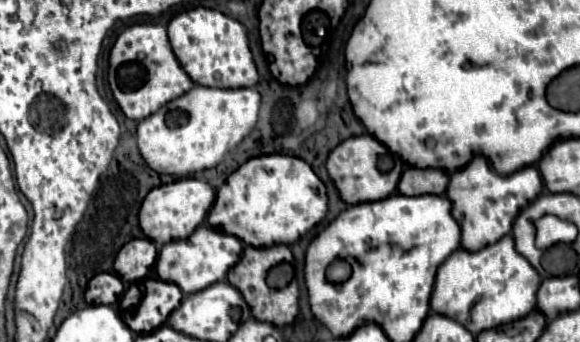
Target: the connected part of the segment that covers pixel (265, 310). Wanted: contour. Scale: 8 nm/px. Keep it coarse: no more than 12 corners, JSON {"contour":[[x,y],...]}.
{"contour":[[246,246],[228,272],[260,322],[286,326],[298,316],[298,288],[272,290],[266,274],[292,262],[288,246]]}

